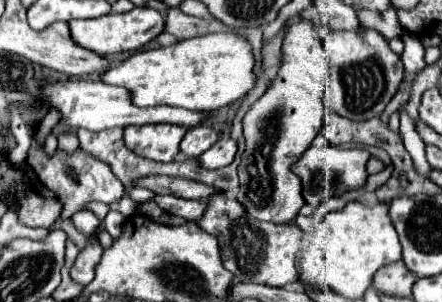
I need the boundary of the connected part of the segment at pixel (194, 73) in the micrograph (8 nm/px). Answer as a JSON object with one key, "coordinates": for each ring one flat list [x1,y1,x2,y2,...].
{"coordinates":[[209,33,177,41,169,47,139,51,121,65,111,67,103,81,125,85,139,107,173,105,191,111,215,111,243,99,255,87,257,77,253,49,245,37,237,33]]}

